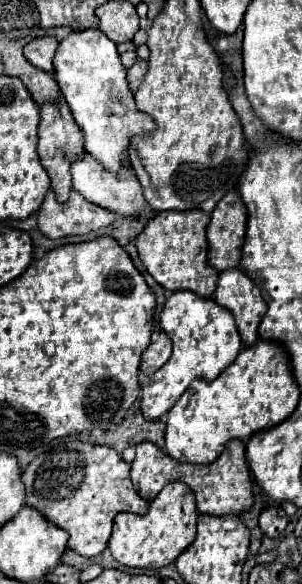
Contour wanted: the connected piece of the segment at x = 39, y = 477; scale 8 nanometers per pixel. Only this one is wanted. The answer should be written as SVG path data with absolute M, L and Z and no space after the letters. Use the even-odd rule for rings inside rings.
M65 442L57 444L49 452L39 454L23 472L21 482L25 484L25 504L41 512L47 522L63 528L69 534L69 548L81 556L99 556L111 536L113 518L119 512L145 514L149 502L141 498L129 478L129 464L107 446L89 442ZM81 458L83 458L83 480L81 480Z

